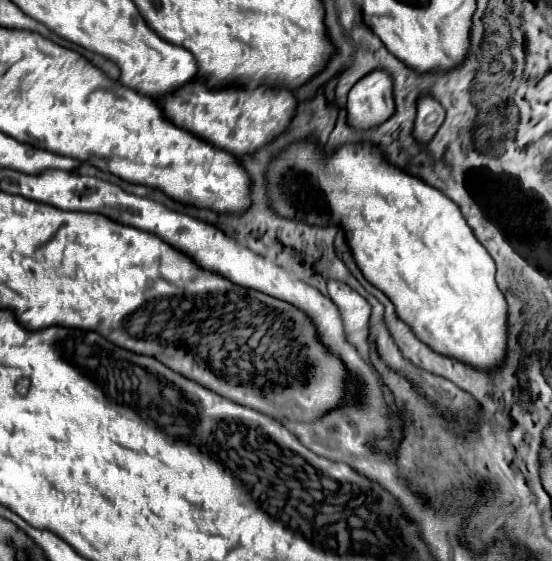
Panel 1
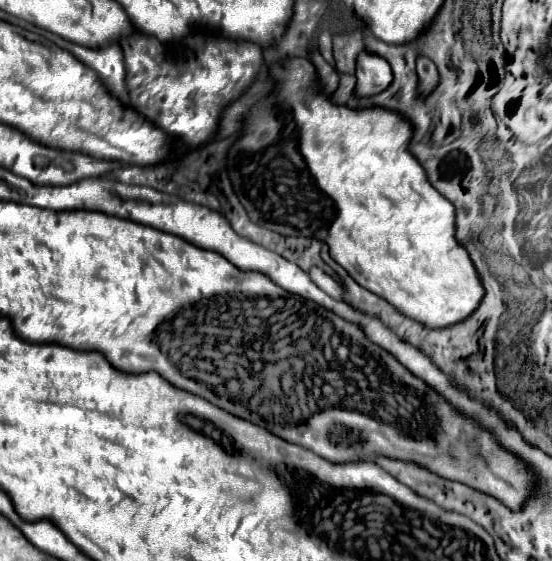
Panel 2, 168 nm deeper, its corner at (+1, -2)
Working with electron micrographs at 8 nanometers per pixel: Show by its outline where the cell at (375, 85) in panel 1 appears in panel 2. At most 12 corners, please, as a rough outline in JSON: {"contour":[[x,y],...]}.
{"contour":[[361,52],[355,60],[357,94],[387,88],[393,72],[381,56]]}

